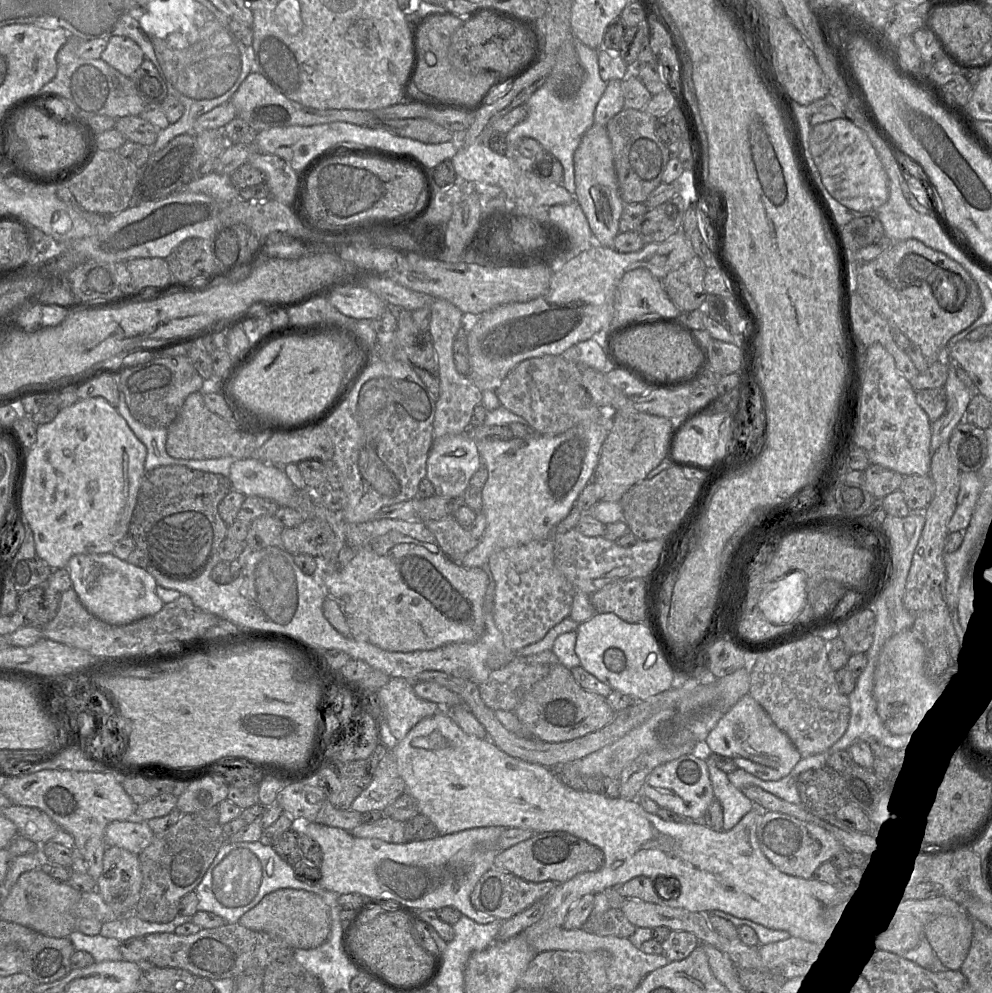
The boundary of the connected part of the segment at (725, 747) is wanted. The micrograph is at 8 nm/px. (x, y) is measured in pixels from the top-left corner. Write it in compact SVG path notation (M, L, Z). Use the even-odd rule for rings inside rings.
M749 694L741 697L722 716L700 747L710 753L732 758L739 768L762 780L780 780L802 758L787 734L775 725L763 707Z

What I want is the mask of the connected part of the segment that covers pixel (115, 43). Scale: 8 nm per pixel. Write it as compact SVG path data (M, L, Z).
M112 36L101 53L103 61L126 77L131 77L145 59L139 45L125 36Z

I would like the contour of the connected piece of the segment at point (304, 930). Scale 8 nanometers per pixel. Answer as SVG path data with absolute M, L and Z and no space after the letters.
M291 888L278 889L265 895L256 906L240 917L238 924L251 930L267 932L274 935L285 941L293 949L316 948L328 939L330 933L329 909L322 898L306 890Z

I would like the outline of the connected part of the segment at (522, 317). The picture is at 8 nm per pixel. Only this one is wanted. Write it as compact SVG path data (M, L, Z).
M681 230L662 242L646 243L635 252L620 253L613 247L593 245L576 256L571 256L553 266L548 291L528 302L513 302L496 306L481 315L465 314L464 328L467 331L470 373L468 377L481 392L495 391L508 373L520 362L545 355L561 355L571 346L600 336L609 328L614 315L615 292L623 275L635 268L646 268L658 279L679 268L696 255L696 252Z

